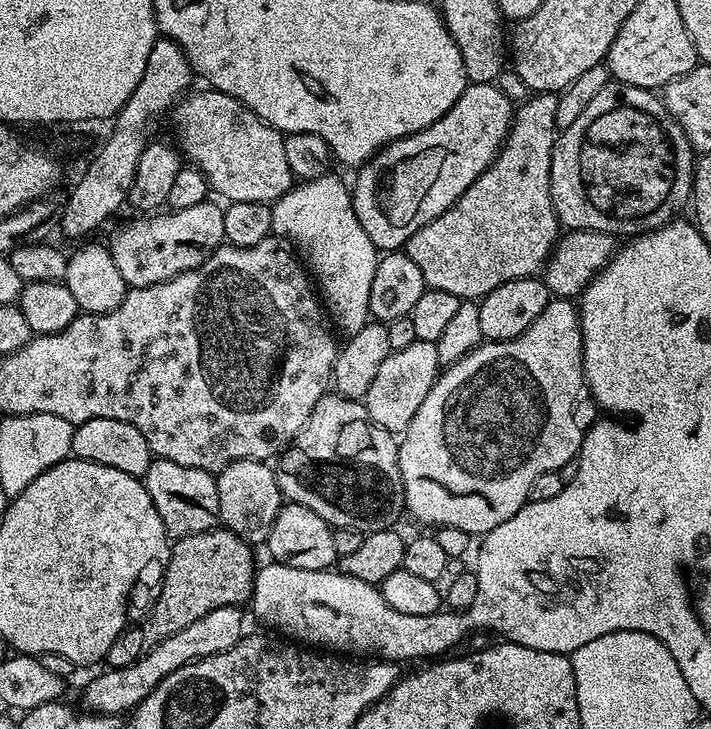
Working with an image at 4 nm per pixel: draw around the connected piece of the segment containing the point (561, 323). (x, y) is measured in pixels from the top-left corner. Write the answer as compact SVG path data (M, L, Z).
M568 298L549 299L546 310L538 314L536 321L521 336L515 336L509 340L482 342L470 354L458 358L458 362L447 365L436 377L434 386L430 386L430 394L426 394L422 406L418 406L418 414L410 418L410 422L404 427L398 440L400 473L407 515L412 515L420 524L457 528L466 530L469 534L483 534L494 530L494 526L514 518L514 514L518 514L518 510L529 503L530 485L534 483L534 478L538 478L538 474L559 472L562 466L579 457L585 434L593 424L597 423L596 412L598 413L598 405L593 400L592 392L588 389L588 383L584 377L584 339L580 329L580 314L577 305Z

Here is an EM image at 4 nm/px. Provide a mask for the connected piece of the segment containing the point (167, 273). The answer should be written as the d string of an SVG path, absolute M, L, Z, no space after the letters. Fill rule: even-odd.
M207 199L198 202L198 206L148 214L122 225L113 234L112 241L107 241L106 247L112 253L114 266L118 266L118 274L122 274L125 285L128 288L154 286L202 266L208 255L225 243L224 208L212 203Z

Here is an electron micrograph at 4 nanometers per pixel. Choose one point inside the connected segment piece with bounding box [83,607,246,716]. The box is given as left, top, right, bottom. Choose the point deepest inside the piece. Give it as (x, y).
(117, 690)

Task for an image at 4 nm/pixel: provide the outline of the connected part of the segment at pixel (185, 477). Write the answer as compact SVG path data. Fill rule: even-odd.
M156 458L142 479L150 494L150 502L154 502L154 510L158 510L158 518L162 518L169 537L202 534L220 524L218 486L213 473L198 470L194 466L178 466L178 462Z

